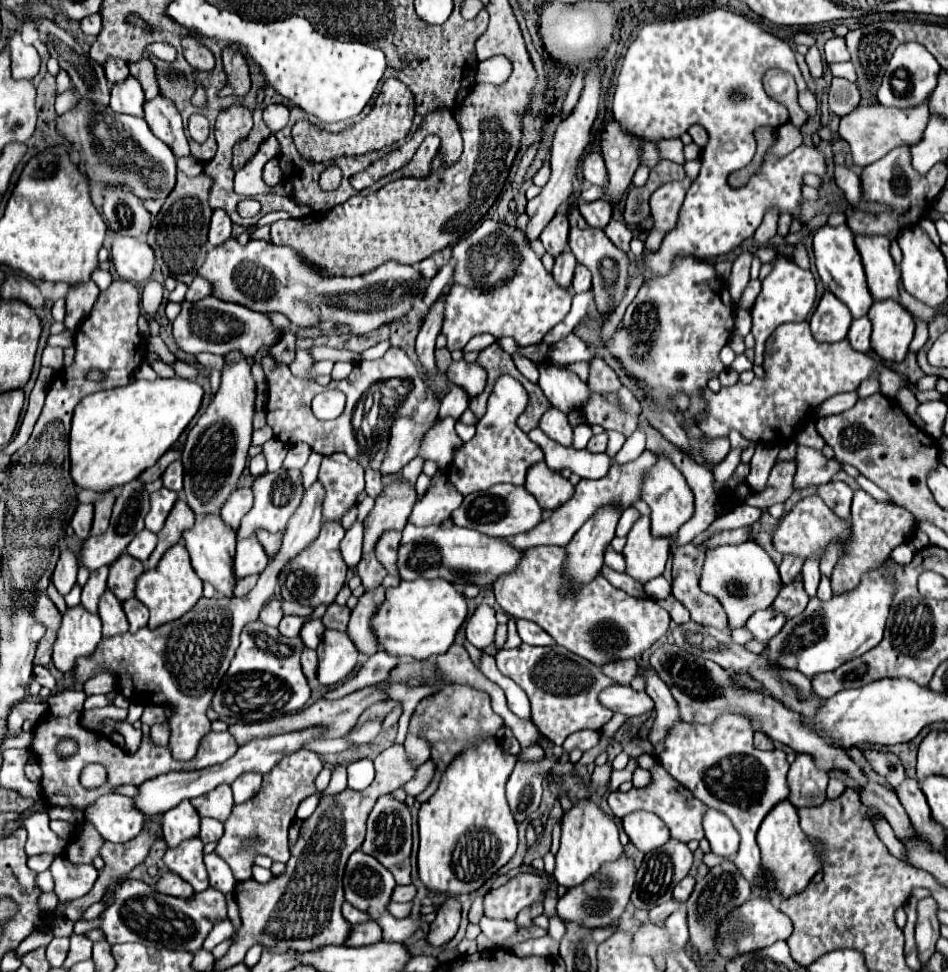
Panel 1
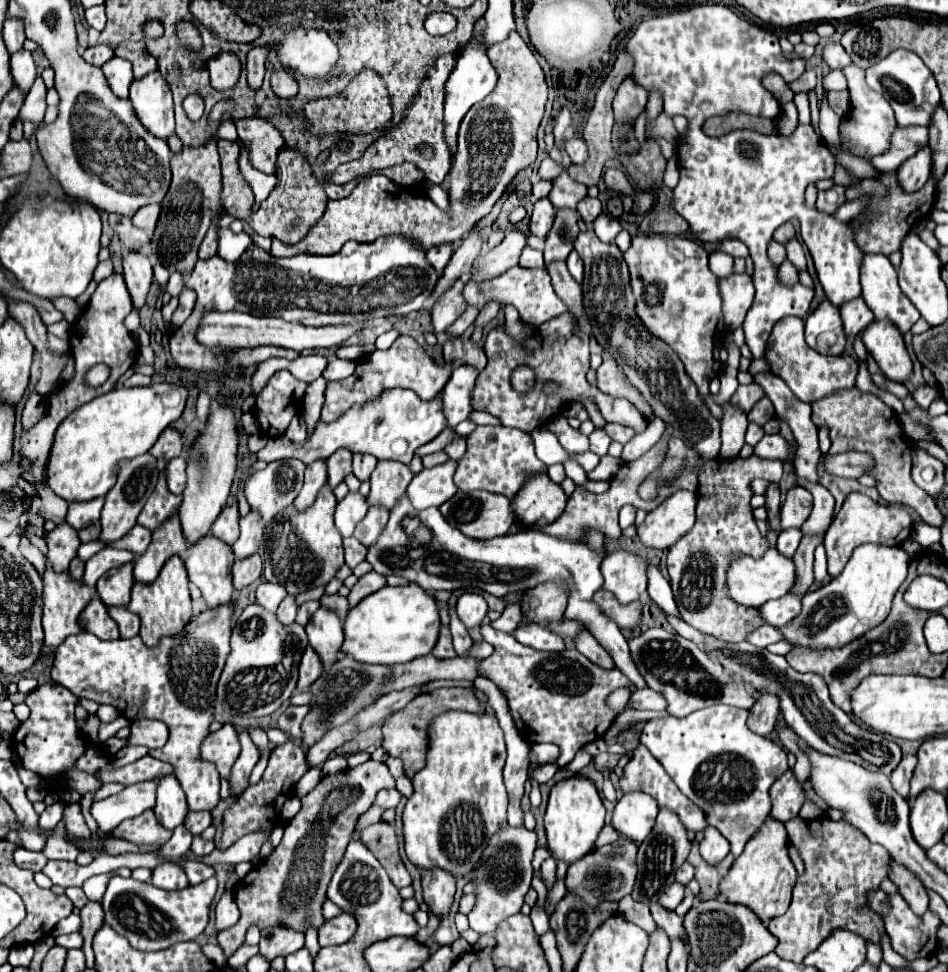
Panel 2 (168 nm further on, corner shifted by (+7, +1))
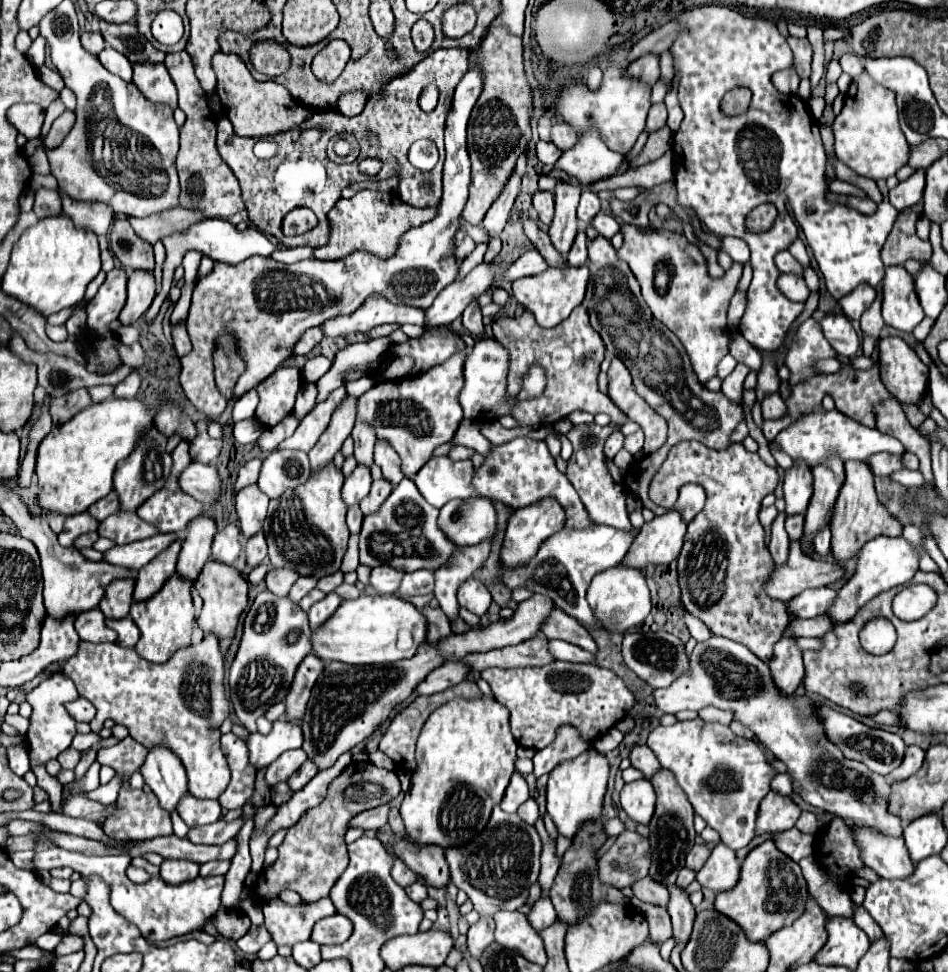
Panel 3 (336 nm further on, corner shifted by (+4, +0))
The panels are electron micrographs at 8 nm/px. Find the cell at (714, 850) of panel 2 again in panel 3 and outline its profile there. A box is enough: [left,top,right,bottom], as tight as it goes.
[696,843,740,893]

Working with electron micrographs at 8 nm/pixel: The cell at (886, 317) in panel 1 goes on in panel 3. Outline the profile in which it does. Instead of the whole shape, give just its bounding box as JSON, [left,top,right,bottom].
[880,337,928,405]

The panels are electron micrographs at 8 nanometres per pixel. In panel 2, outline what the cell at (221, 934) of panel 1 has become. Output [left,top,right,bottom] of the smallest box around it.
[215,890,239,932]

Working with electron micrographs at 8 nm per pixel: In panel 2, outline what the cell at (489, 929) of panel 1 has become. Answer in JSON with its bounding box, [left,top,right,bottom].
[469,826,537,934]

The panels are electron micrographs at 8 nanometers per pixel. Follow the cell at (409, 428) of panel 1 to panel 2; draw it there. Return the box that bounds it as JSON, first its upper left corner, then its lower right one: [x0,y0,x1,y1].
[257,388,447,464]

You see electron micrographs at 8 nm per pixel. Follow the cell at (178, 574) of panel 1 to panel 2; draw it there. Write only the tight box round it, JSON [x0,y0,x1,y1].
[127,556,193,646]

